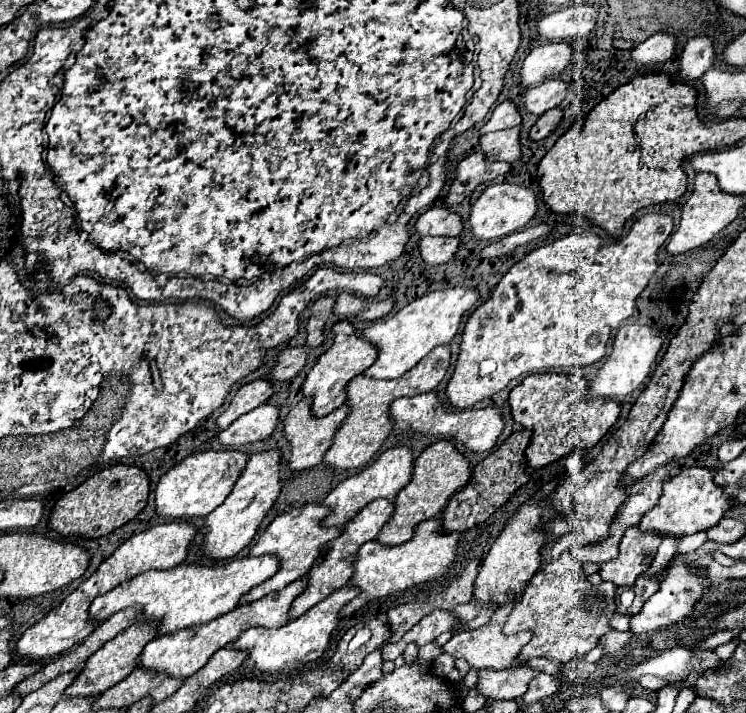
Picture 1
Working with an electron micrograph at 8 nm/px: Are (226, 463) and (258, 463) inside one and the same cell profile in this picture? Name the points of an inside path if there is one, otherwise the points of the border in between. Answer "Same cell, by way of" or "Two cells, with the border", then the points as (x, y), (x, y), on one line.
Two cells, with the border (208, 515), (221, 506), (223, 502), (226, 502), (226, 499), (231, 495), (237, 480), (240, 479), (243, 470), (247, 467), (250, 455)

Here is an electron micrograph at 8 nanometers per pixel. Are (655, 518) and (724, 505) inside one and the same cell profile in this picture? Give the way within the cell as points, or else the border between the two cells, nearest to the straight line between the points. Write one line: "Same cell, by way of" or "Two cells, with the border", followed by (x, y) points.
Same cell, by way of (669, 527), (697, 508)

